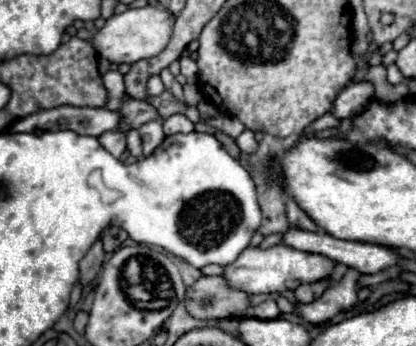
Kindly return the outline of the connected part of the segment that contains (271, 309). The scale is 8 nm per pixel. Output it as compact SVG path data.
M268 298L268 300L264 300L262 304L250 308L250 316L254 316L254 318L262 318L262 320L278 318L278 314L280 314L280 310L278 310L278 306L276 306L276 302L274 302L272 298Z

